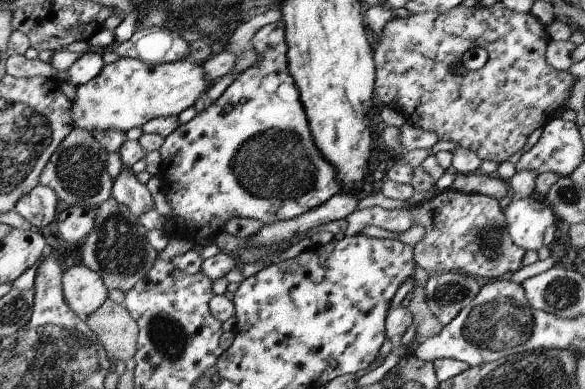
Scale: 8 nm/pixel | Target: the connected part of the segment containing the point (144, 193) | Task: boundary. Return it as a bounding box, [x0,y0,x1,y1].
[111,168,154,216]

